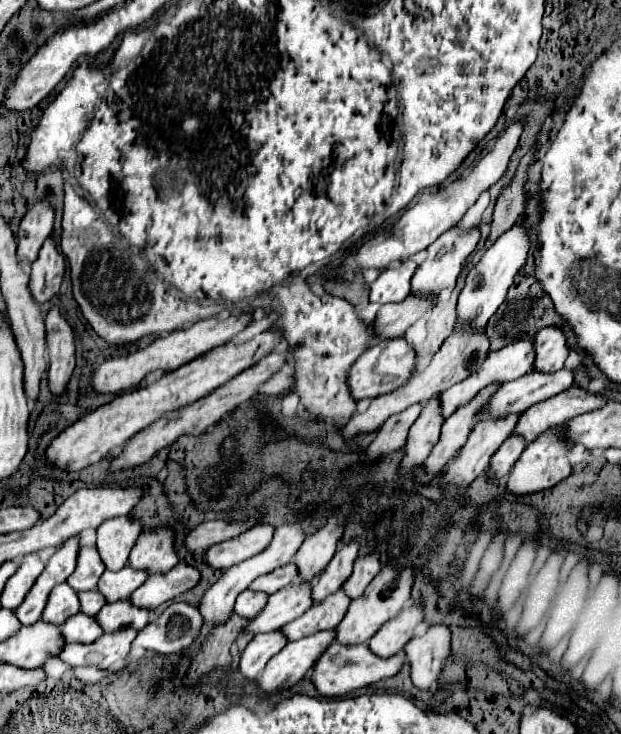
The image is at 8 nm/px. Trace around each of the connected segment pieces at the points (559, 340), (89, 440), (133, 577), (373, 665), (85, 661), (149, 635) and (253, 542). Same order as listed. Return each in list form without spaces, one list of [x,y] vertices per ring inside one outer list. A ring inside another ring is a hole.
[[[543,328],[535,336],[535,362],[531,370],[557,372],[569,356],[567,340],[559,328]]]
[[[267,330],[267,332],[251,338],[249,342],[239,344],[239,346],[235,346],[235,344],[223,344],[223,346],[217,346],[211,352],[207,352],[207,354],[203,354],[203,356],[199,356],[199,358],[183,364],[183,366],[179,366],[177,370],[165,374],[161,380],[157,380],[157,382],[153,382],[153,384],[149,384],[145,388],[119,394],[109,404],[99,406],[97,410],[89,412],[87,416],[83,416],[75,424],[71,424],[65,432],[61,432],[49,444],[49,448],[47,448],[47,460],[53,462],[57,468],[69,470],[69,472],[87,468],[91,464],[97,464],[109,452],[119,450],[137,432],[141,432],[143,428],[147,428],[149,424],[153,424],[155,420],[159,420],[165,412],[173,412],[173,410],[179,410],[179,408],[183,408],[187,404],[197,402],[199,398],[207,396],[215,388],[219,388],[221,384],[229,382],[233,376],[237,376],[245,368],[249,368],[255,362],[259,362],[281,340],[283,340],[281,338],[281,332]]]
[[[127,564],[119,572],[105,570],[97,588],[107,598],[107,602],[117,602],[117,600],[129,598],[131,592],[135,592],[135,588],[139,588],[147,580],[147,576],[149,576],[147,572],[129,568],[129,564]]]
[[[335,642],[321,656],[321,660],[315,664],[311,678],[313,678],[313,682],[315,682],[321,696],[343,696],[343,694],[349,694],[357,688],[371,686],[379,680],[395,676],[401,670],[403,662],[405,662],[405,652],[399,652],[391,658],[379,658],[379,656],[369,652],[367,644],[349,644],[349,646],[345,646],[345,644]]]
[[[119,628],[113,634],[103,634],[93,644],[67,644],[59,658],[73,668],[95,666],[107,670],[115,662],[125,660],[135,636],[137,636],[135,628]]]
[[[175,602],[139,632],[137,642],[143,648],[155,650],[159,654],[181,654],[195,644],[201,628],[203,616],[199,608],[187,602]]]
[[[259,524],[255,528],[251,528],[249,532],[219,542],[215,546],[211,546],[209,550],[205,550],[205,562],[213,568],[231,568],[237,562],[243,562],[259,552],[263,552],[263,548],[267,548],[267,544],[271,544],[271,536],[273,536],[275,528],[269,524]]]

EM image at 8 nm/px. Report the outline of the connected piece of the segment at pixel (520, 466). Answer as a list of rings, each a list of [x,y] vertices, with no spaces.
[[[551,428],[549,432],[541,434],[535,440],[535,444],[529,444],[525,448],[525,452],[515,462],[515,468],[511,470],[511,474],[507,478],[505,490],[515,496],[527,496],[527,494],[535,494],[535,492],[553,488],[555,484],[559,484],[563,478],[567,478],[571,474],[571,466],[567,462],[569,452],[571,452],[571,448],[567,442],[561,440],[561,432],[557,432],[557,428]]]

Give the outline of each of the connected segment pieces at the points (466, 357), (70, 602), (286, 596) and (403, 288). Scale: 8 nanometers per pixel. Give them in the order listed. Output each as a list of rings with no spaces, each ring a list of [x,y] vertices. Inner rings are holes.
[[[455,326],[453,334],[445,340],[445,344],[441,346],[441,350],[433,356],[433,360],[423,368],[419,370],[415,376],[413,376],[413,382],[409,382],[407,386],[395,390],[395,392],[389,392],[389,394],[383,394],[383,396],[377,396],[369,410],[363,412],[363,414],[353,414],[353,418],[349,420],[349,424],[345,426],[343,430],[343,438],[345,442],[353,440],[357,434],[371,434],[375,430],[381,428],[381,424],[393,416],[393,414],[399,414],[403,412],[405,408],[409,408],[411,404],[425,404],[431,396],[447,390],[451,384],[457,384],[459,380],[465,380],[471,372],[475,372],[483,360],[487,358],[487,352],[489,352],[489,340],[485,334],[475,334],[471,330],[463,332],[463,326]]]
[[[59,584],[53,588],[47,608],[43,612],[43,620],[51,624],[65,624],[65,620],[79,612],[79,596],[69,584]]]
[[[315,576],[313,580],[299,580],[297,584],[291,584],[275,594],[269,596],[269,602],[265,606],[265,610],[255,616],[253,620],[249,620],[247,624],[247,632],[271,632],[277,628],[283,628],[283,624],[303,616],[303,612],[307,612],[307,608],[313,606],[311,600],[311,584],[317,580],[319,576]]]
[[[405,260],[399,266],[391,266],[379,274],[379,278],[369,284],[369,300],[377,304],[399,302],[409,296],[409,280],[415,274],[417,264],[413,260]]]

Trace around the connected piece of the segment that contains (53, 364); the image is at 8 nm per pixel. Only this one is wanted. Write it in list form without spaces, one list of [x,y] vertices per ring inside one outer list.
[[[53,308],[47,314],[45,326],[47,326],[47,350],[49,350],[49,384],[55,394],[61,394],[75,368],[73,332],[57,308]]]

